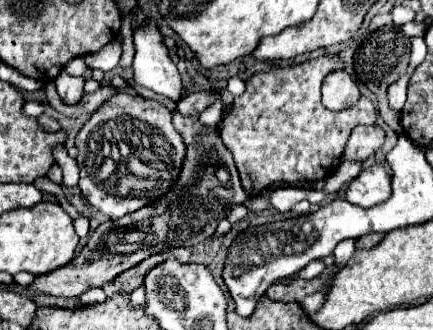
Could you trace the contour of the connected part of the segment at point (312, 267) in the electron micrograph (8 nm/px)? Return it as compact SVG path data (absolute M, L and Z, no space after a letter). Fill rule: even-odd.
M313 260L313 262L309 262L305 268L301 268L301 272L299 272L297 276L299 276L299 278L303 278L303 280L311 280L311 278L319 276L323 270L325 270L323 260Z

